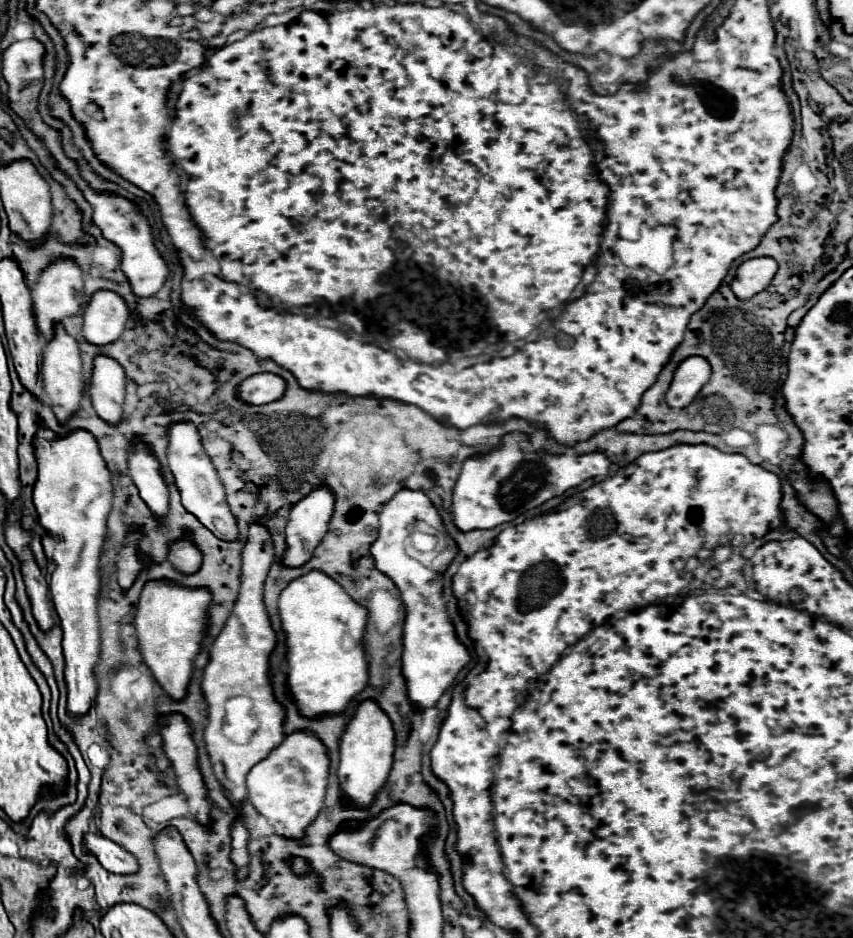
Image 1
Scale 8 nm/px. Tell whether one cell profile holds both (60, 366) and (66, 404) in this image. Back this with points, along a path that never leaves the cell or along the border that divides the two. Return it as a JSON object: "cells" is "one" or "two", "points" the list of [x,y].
{"cells":"one","points":[[69,393]]}

